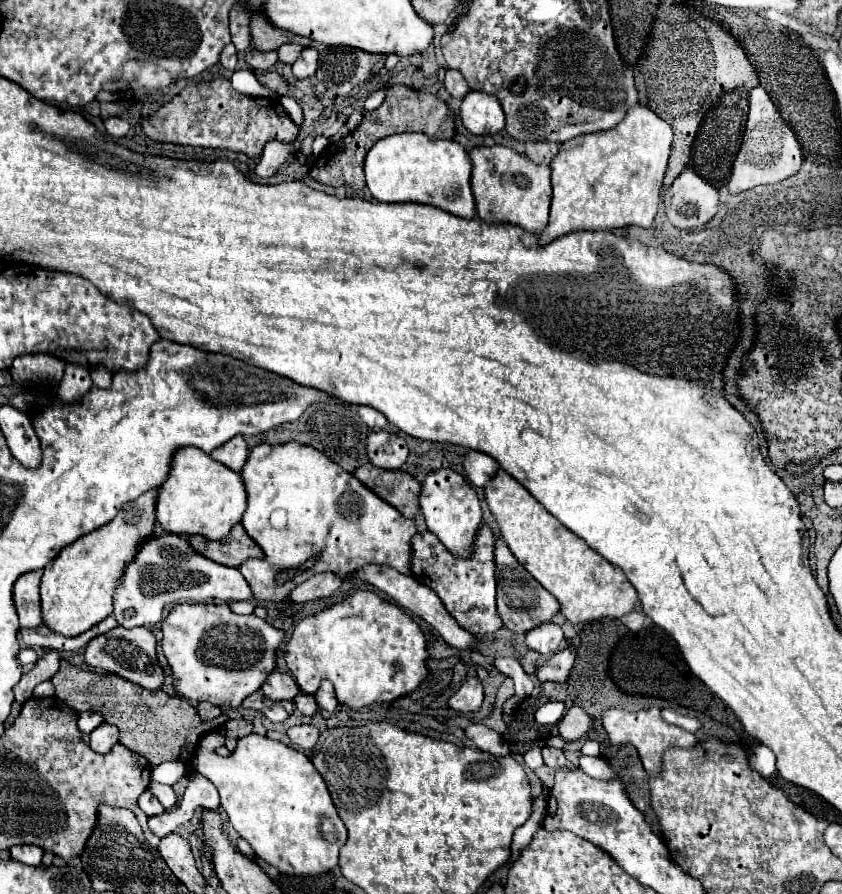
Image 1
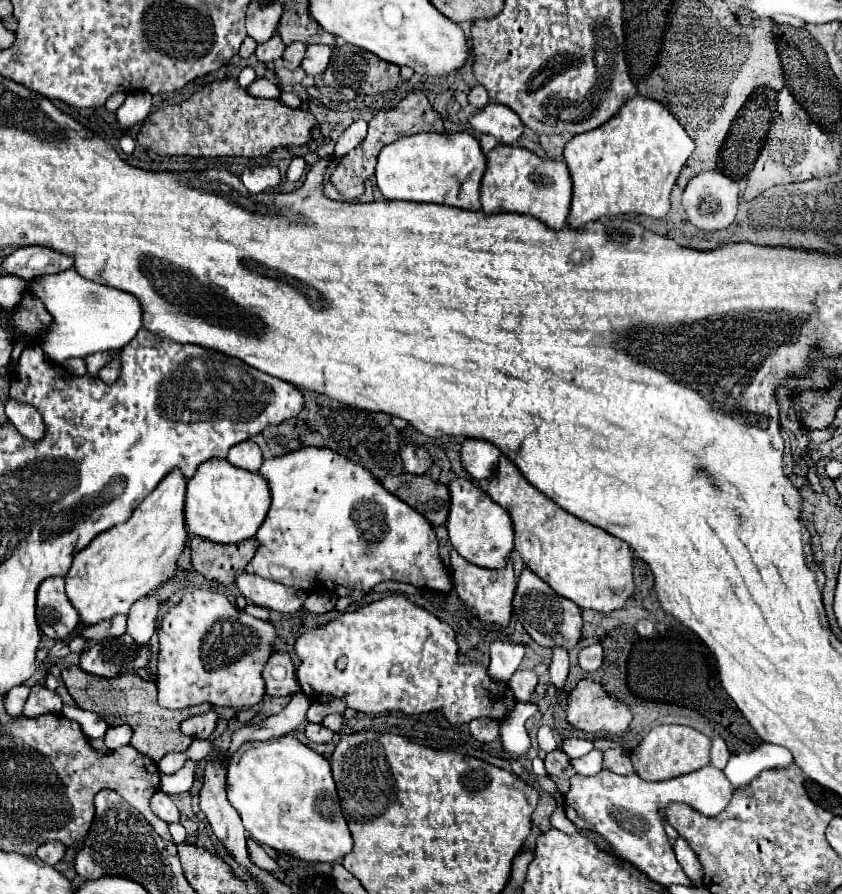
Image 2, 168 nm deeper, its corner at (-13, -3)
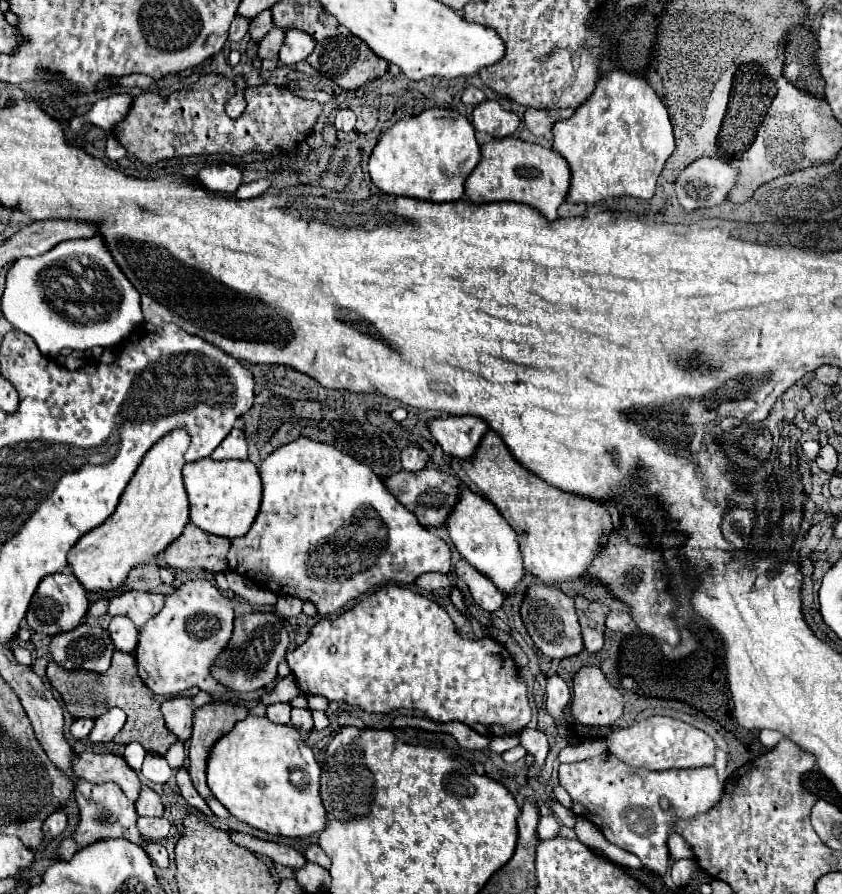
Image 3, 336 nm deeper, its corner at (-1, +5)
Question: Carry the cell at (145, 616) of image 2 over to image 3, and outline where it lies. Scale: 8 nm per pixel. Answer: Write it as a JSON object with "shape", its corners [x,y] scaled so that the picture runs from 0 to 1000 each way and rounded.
{"shape":[[[137,688],[132,692],[129,701],[127,701],[127,708],[129,708],[137,726],[151,728],[151,730],[156,730],[160,726],[160,719],[163,719],[163,701],[148,688]]]}

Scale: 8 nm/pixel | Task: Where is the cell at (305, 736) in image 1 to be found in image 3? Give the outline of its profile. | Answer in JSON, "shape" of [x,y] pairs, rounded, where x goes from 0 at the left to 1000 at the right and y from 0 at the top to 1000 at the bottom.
{"shape":[[[348,793],[346,795],[346,811],[355,818],[369,818],[372,815],[372,804],[367,793]]]}

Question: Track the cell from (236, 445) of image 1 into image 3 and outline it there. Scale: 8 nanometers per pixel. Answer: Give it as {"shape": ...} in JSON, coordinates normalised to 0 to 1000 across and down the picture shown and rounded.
{"shape":[[[277,480],[265,496],[251,507],[251,513],[265,516],[265,513],[293,513],[293,493],[291,484],[286,480]]]}

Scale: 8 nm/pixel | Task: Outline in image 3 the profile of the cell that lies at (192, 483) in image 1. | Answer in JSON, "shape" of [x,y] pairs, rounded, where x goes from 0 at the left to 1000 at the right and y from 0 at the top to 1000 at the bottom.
{"shape":[[[236,513],[236,518],[222,518],[217,522],[220,547],[227,563],[227,585],[246,596],[255,596],[270,603],[293,596],[308,574],[310,565],[310,534],[303,518],[291,516],[253,516]]]}

